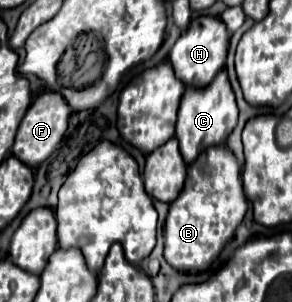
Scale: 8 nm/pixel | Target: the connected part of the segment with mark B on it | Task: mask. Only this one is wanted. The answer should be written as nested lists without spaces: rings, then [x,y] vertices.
[[[211,146],[201,160],[189,166],[185,186],[169,206],[165,222],[165,260],[181,272],[205,272],[233,238],[245,212],[247,198],[237,158],[227,146]]]

